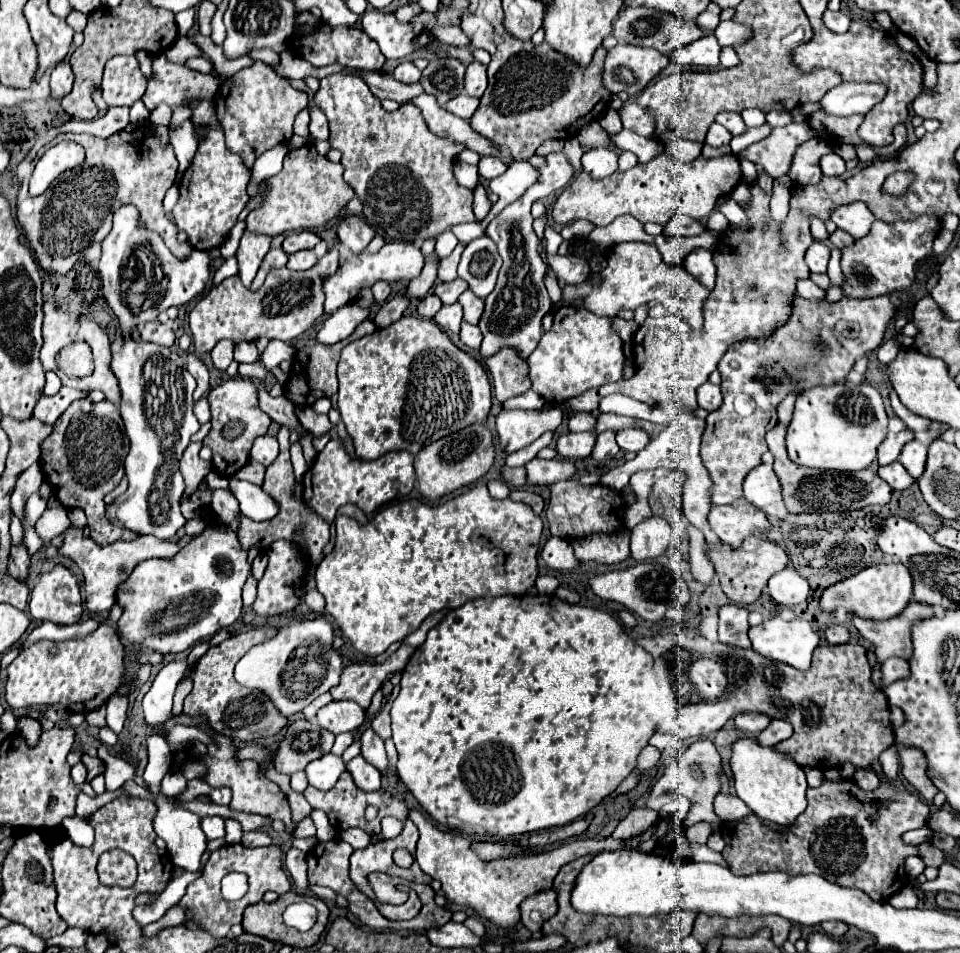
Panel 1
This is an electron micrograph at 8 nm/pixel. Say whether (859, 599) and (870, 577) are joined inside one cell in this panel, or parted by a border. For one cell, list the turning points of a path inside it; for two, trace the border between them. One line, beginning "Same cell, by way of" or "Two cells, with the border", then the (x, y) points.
Same cell, by way of (869, 588)

